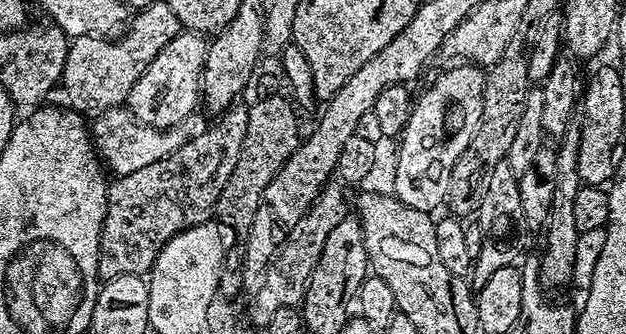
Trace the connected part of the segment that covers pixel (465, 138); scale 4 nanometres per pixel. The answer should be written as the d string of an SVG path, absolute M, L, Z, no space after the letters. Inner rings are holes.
M462 62L453 66L457 67L443 72L421 96L416 96L407 125L402 129L396 144L397 164L393 167L391 191L399 201L403 201L403 205L411 205L411 209L433 213L440 203L442 206L446 202L445 194L451 181L451 169L455 169L455 161L459 161L467 145L471 145L471 137L475 137L475 129L483 117L486 72L472 63Z

